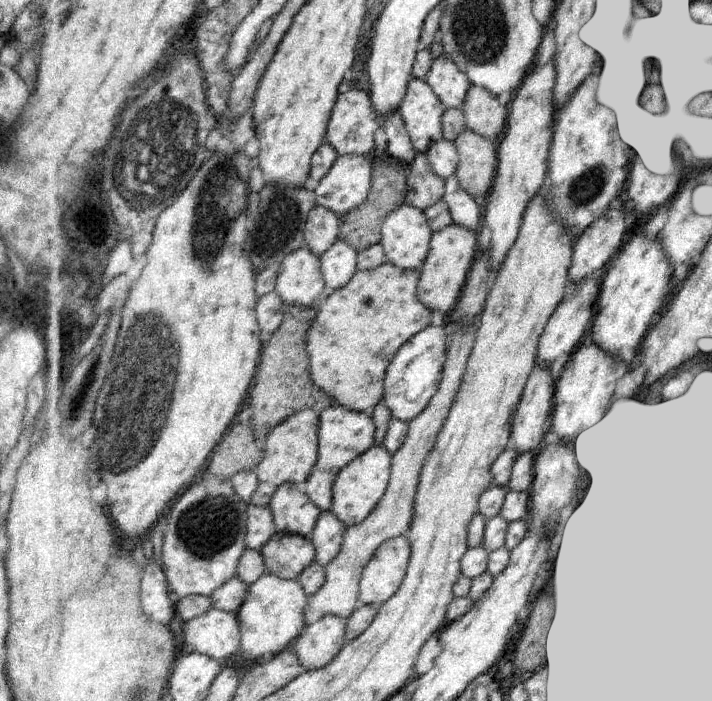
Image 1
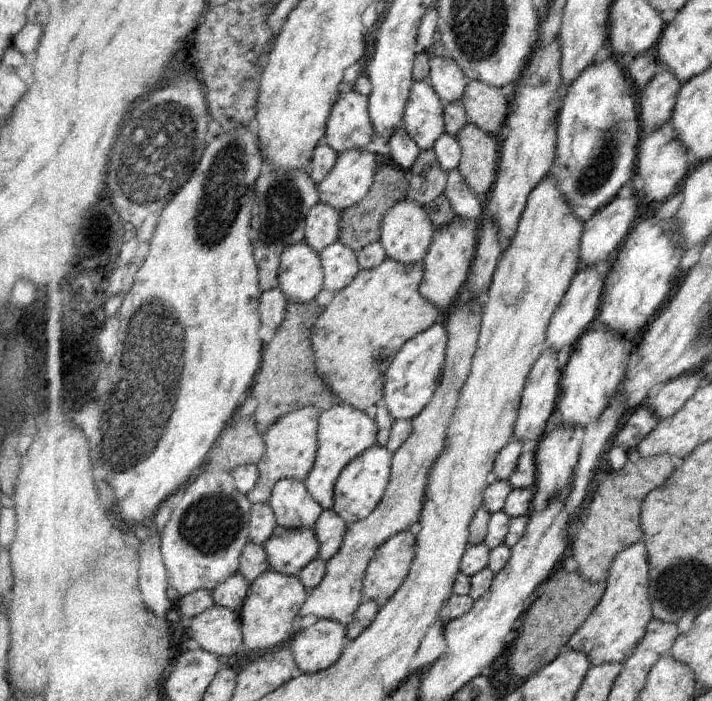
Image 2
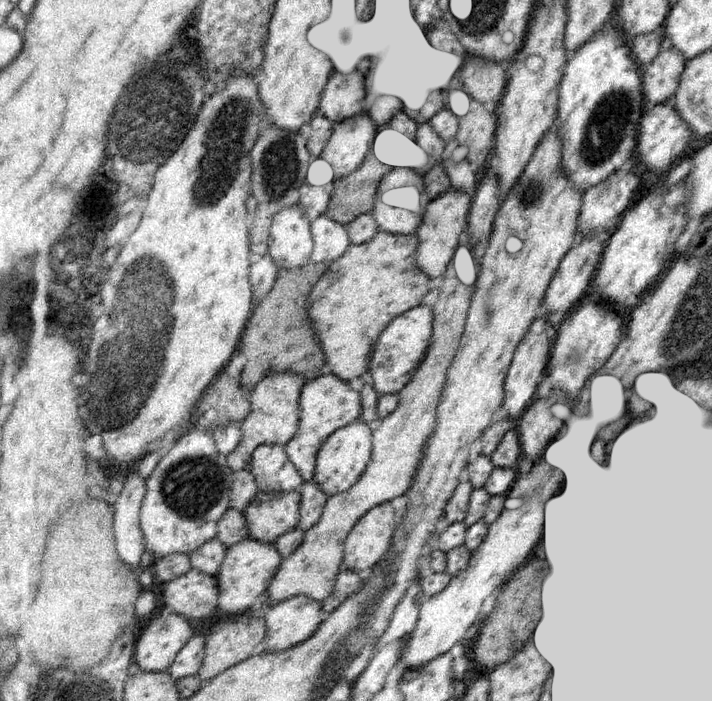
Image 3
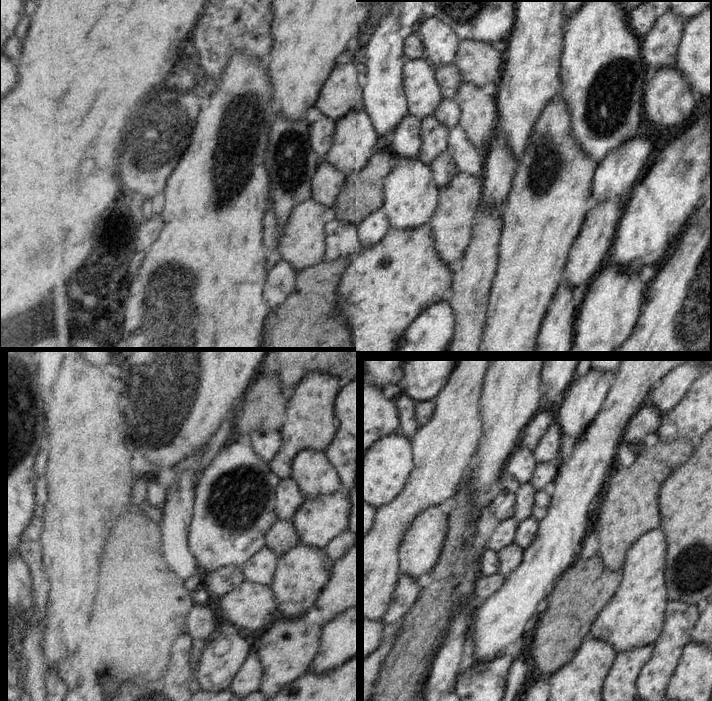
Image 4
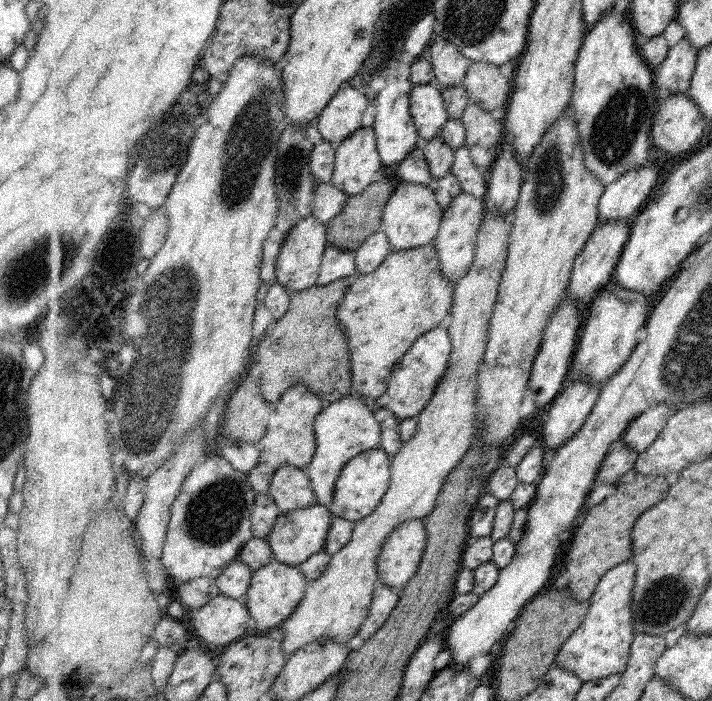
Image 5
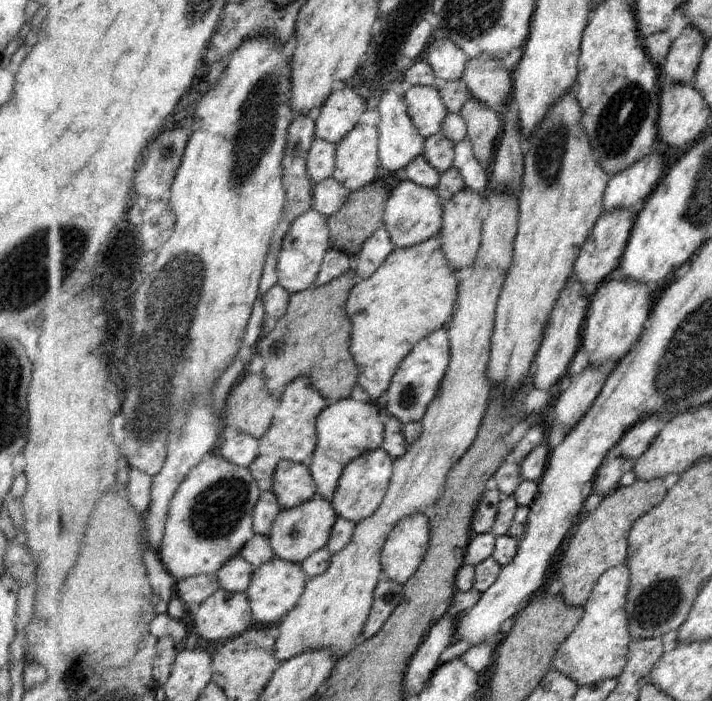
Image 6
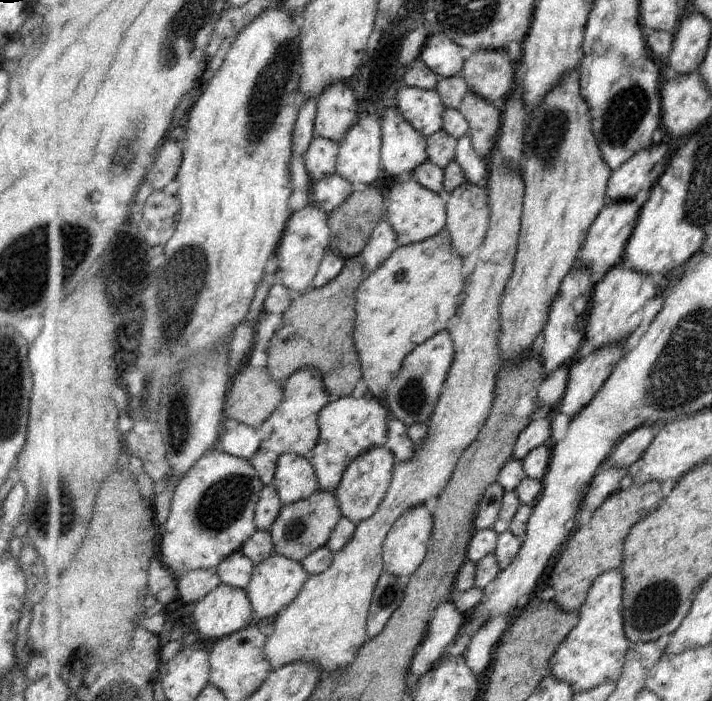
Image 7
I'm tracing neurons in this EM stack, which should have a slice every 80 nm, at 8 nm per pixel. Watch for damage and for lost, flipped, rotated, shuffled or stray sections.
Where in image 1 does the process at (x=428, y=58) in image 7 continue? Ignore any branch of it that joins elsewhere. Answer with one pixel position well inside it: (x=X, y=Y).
(x=446, y=79)

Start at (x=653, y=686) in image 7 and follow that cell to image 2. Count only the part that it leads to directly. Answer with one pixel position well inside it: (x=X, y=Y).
(x=710, y=647)

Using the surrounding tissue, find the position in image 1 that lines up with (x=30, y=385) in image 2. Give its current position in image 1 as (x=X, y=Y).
(x=30, y=385)

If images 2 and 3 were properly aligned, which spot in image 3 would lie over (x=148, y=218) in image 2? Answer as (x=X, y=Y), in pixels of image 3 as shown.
(x=140, y=183)

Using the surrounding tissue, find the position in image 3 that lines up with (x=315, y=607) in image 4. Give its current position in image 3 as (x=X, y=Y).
(x=259, y=597)

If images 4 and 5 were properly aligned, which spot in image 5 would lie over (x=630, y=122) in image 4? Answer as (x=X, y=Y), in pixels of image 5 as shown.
(x=634, y=158)

